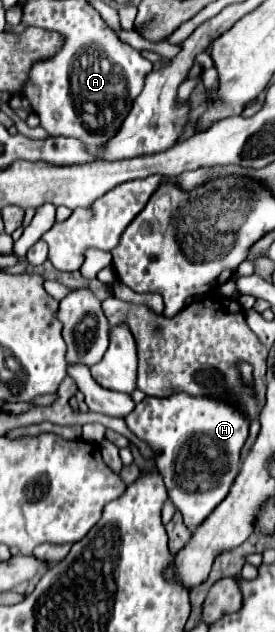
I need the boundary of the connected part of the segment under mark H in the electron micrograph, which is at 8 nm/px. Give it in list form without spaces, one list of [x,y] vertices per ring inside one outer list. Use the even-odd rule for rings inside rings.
[[[172,394],[168,398],[146,396],[128,414],[126,424],[140,440],[160,450],[156,466],[164,478],[168,496],[182,512],[184,524],[194,532],[228,496],[240,470],[240,448],[248,438],[248,418],[226,402]]]

